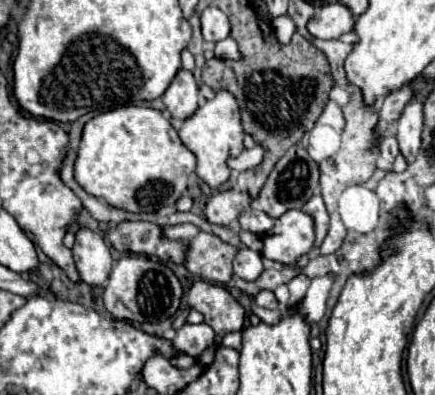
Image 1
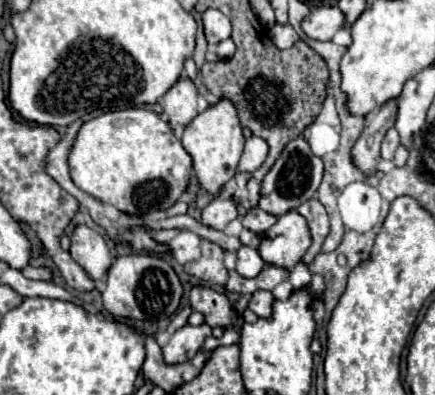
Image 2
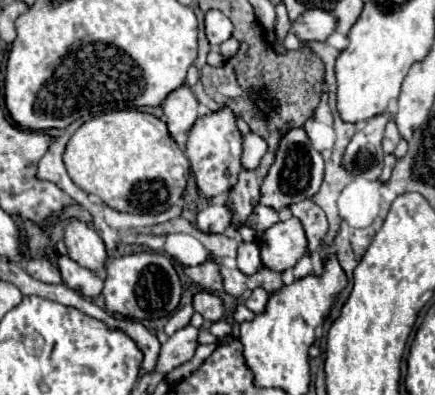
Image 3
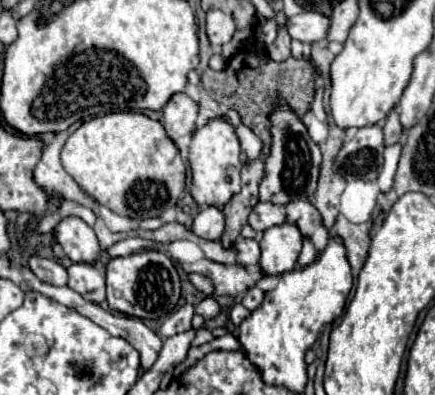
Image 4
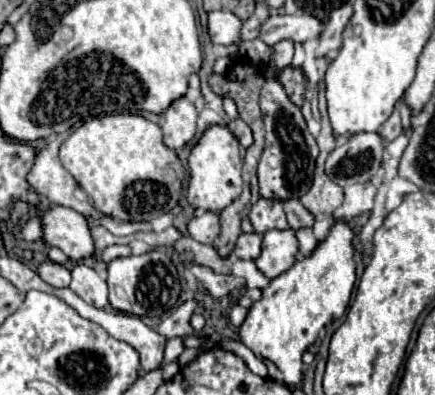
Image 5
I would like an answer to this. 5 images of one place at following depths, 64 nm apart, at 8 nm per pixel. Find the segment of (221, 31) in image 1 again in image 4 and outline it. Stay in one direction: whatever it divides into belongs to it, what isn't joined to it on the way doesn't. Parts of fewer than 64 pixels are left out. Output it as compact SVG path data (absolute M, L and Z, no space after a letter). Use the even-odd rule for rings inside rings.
M208 10L206 14L206 34L210 44L226 44L236 32L236 24L232 16L224 14L222 10Z

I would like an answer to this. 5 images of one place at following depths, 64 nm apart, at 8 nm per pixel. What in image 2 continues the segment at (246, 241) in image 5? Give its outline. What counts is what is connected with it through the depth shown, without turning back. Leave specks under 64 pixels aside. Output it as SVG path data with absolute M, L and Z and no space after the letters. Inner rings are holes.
M240 246L240 250L236 252L238 260L236 260L236 272L244 278L254 278L260 274L260 270L264 268L264 260L260 258L256 248L248 248L248 246Z

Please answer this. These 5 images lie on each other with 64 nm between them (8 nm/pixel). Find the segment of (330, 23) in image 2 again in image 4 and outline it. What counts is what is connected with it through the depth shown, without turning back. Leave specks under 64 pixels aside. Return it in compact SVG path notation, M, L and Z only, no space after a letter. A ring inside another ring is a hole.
M304 12L288 18L288 32L300 42L320 42L326 38L330 20L320 12Z

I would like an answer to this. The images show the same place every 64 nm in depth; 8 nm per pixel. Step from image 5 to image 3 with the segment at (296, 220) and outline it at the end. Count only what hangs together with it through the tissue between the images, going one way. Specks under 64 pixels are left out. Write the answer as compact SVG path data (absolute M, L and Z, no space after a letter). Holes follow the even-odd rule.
M304 200L300 204L292 204L290 212L296 218L300 218L302 226L306 230L306 238L308 238L308 252L312 256L328 232L326 214L318 204L314 204L314 200Z

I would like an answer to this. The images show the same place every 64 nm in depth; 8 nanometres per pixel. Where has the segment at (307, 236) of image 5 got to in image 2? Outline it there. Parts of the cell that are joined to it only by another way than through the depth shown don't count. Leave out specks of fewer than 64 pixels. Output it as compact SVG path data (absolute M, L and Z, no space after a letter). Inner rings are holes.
M296 264L296 268L290 272L290 284L292 284L292 290L302 290L302 288L308 288L312 280L312 274L308 272L308 266L306 264Z

